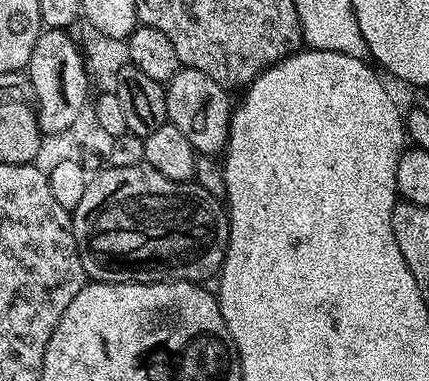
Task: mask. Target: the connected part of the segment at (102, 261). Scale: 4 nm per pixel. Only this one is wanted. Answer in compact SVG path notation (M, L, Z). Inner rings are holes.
M141 164L130 168L114 168L108 166L101 174L93 173L88 179L86 193L82 195L82 201L78 208L70 211L72 227L74 228L74 240L78 248L78 256L84 265L85 275L94 282L195 282L203 283L203 278L208 278L217 273L224 264L224 253L228 250L228 216L226 206L219 198L215 198L206 188L202 188L196 181L175 182L166 180L162 172L158 172L152 166Z

